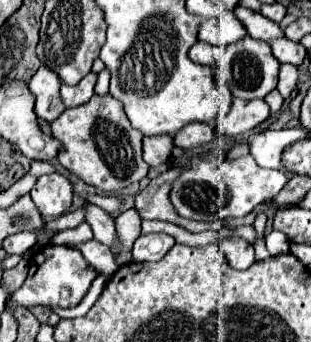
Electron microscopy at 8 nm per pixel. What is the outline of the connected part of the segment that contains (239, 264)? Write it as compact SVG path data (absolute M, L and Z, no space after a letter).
M223 237L219 241L219 249L225 253L229 265L235 269L247 269L255 263L255 249L245 239Z

